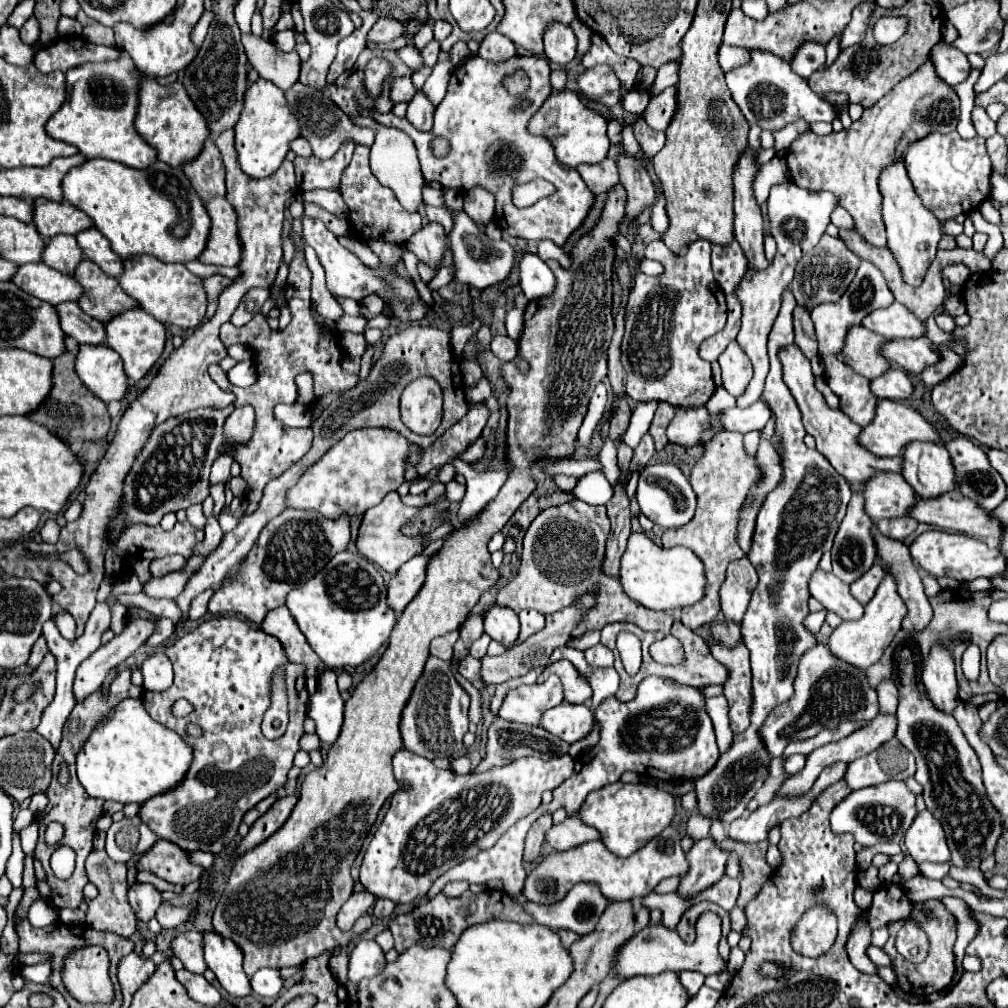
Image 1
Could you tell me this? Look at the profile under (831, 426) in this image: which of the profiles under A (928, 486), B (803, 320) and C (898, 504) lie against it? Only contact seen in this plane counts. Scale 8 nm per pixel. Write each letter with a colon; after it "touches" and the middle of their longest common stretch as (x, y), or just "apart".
A: touches (901, 463)
B: touches (801, 350)
C: touches (879, 471)

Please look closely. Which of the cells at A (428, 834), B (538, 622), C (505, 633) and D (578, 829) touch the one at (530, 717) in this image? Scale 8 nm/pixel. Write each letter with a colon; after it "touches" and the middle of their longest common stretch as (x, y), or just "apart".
A: apart
B: apart
C: apart
D: apart

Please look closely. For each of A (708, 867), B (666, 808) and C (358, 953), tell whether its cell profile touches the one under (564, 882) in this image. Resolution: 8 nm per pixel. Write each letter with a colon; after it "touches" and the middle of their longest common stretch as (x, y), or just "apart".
A: touches (687, 864)
B: touches (636, 850)
C: apart

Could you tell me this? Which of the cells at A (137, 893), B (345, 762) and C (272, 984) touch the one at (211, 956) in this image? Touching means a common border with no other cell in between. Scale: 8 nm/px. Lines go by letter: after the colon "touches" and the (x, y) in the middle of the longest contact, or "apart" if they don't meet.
A: apart
B: touches (237, 946)
C: touches (250, 985)

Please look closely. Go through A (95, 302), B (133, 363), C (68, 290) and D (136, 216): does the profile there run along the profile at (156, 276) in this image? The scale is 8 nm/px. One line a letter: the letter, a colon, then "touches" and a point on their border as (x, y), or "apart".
A: touches (126, 292)
B: touches (153, 316)
C: apart
D: touches (155, 258)

